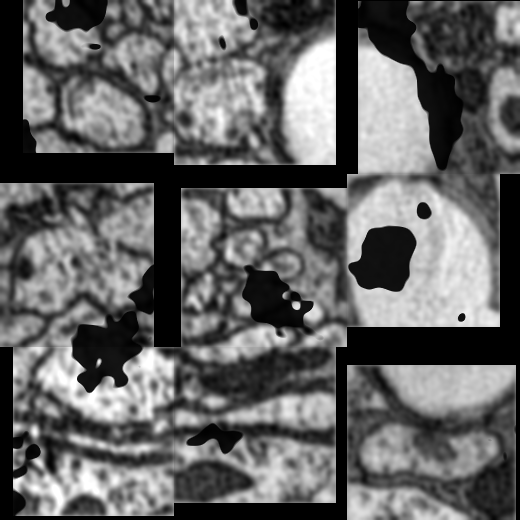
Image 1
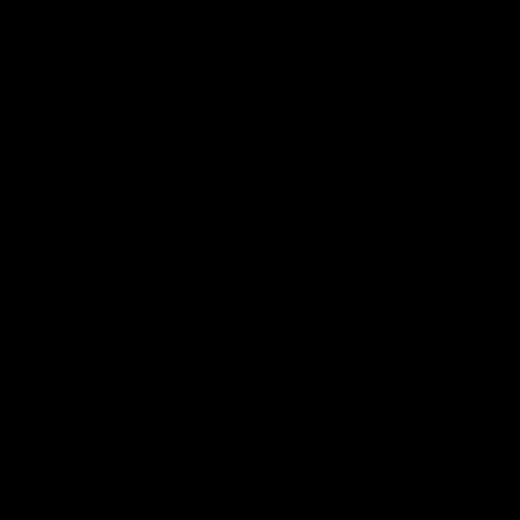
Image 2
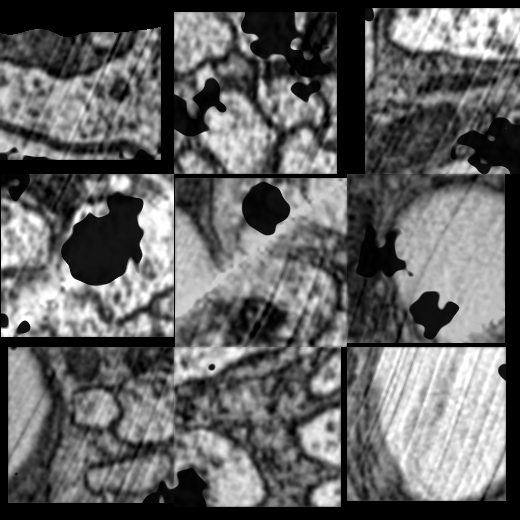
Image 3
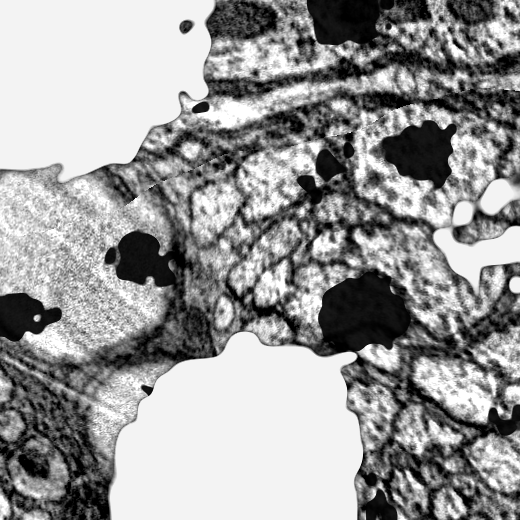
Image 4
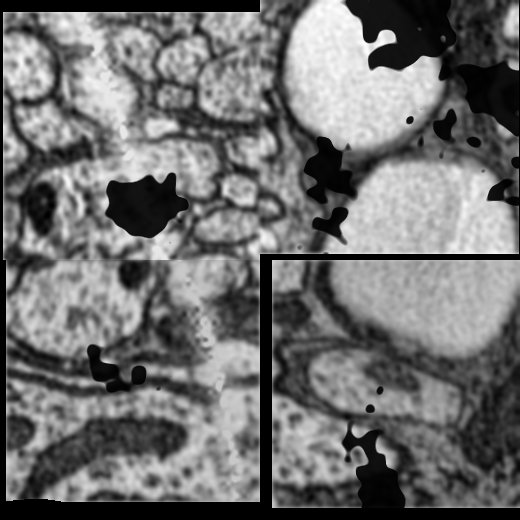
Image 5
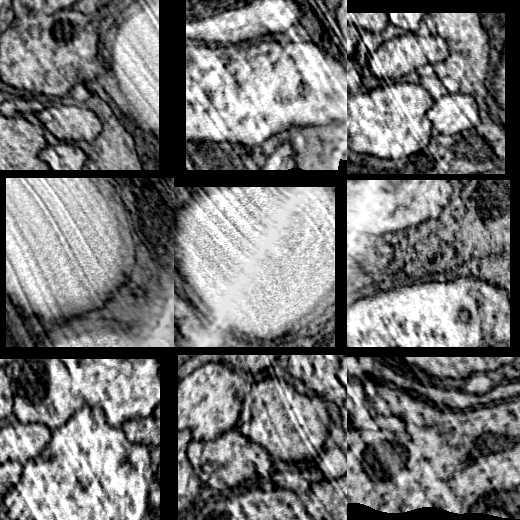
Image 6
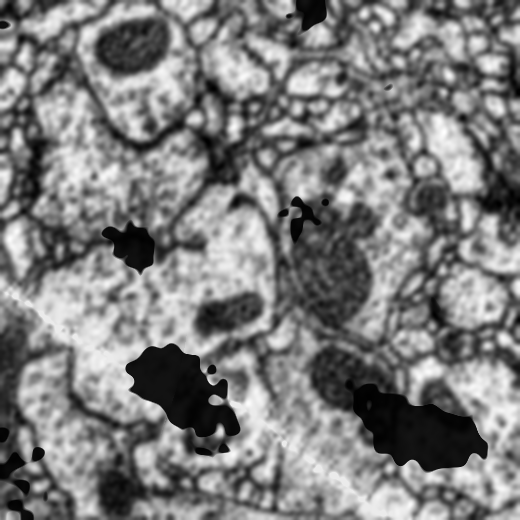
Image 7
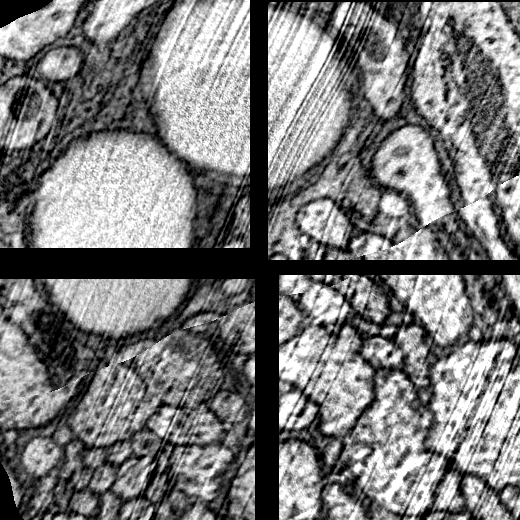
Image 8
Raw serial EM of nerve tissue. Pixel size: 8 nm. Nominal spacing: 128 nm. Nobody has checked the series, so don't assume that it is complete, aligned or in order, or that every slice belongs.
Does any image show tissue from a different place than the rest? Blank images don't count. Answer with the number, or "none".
7

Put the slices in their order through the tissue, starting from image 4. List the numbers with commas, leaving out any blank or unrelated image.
4, 8, 1, 5, 6, 3

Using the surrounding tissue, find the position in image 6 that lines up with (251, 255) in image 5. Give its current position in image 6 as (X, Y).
(429, 82)

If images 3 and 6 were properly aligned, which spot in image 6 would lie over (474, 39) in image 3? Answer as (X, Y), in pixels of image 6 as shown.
(492, 292)

